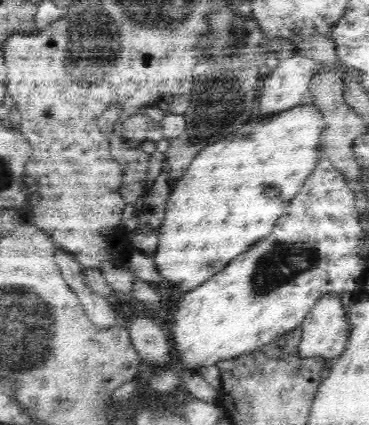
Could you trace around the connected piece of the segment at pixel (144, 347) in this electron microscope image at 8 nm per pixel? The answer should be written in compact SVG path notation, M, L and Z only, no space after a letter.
M132 317L127 320L126 330L143 362L154 368L170 363L170 340L155 318Z

